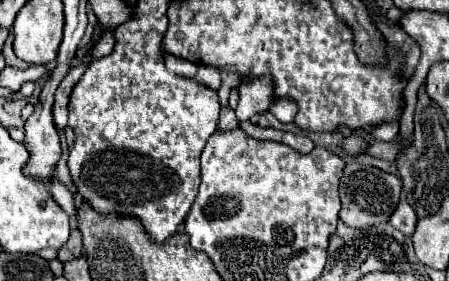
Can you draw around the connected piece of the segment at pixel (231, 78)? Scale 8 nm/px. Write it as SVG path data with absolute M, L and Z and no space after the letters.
M222 72L222 86L218 90L218 98L220 98L220 104L222 106L228 108L228 92L230 92L230 88L236 88L240 82L242 82L242 76L240 74Z

